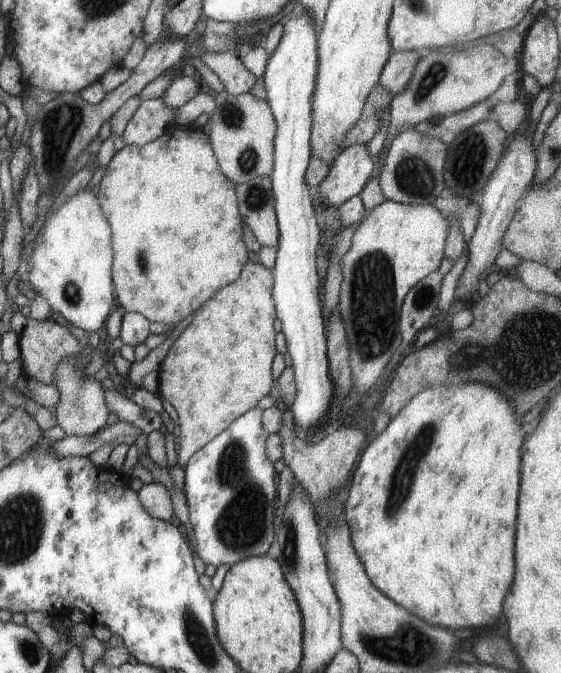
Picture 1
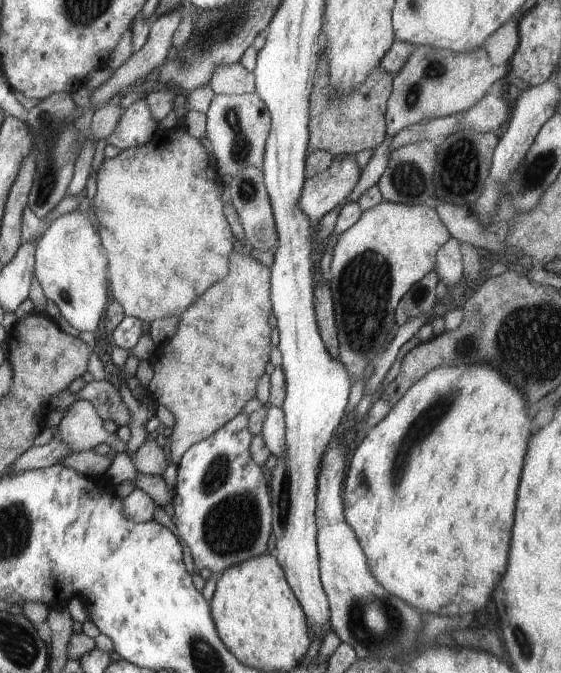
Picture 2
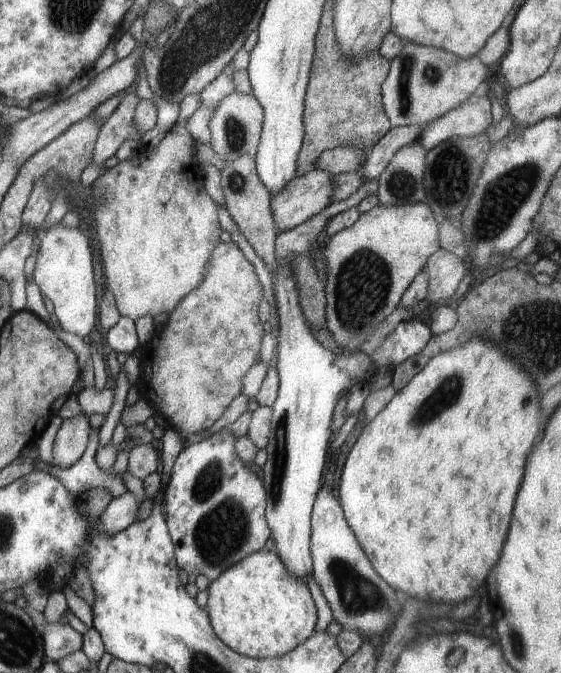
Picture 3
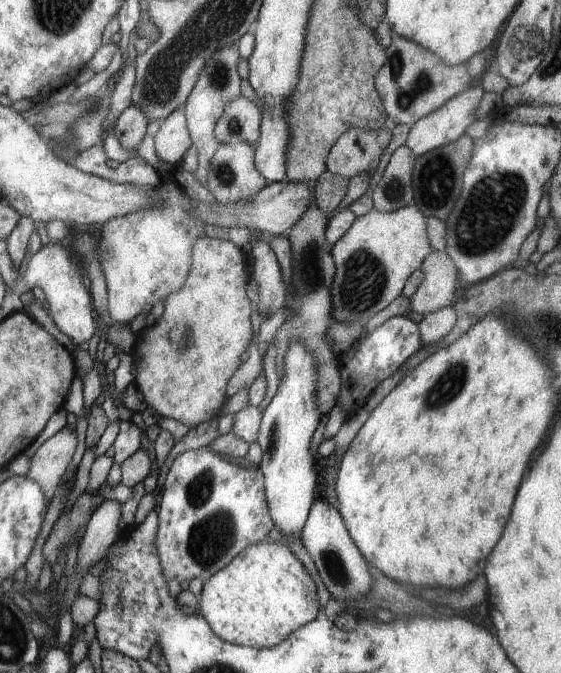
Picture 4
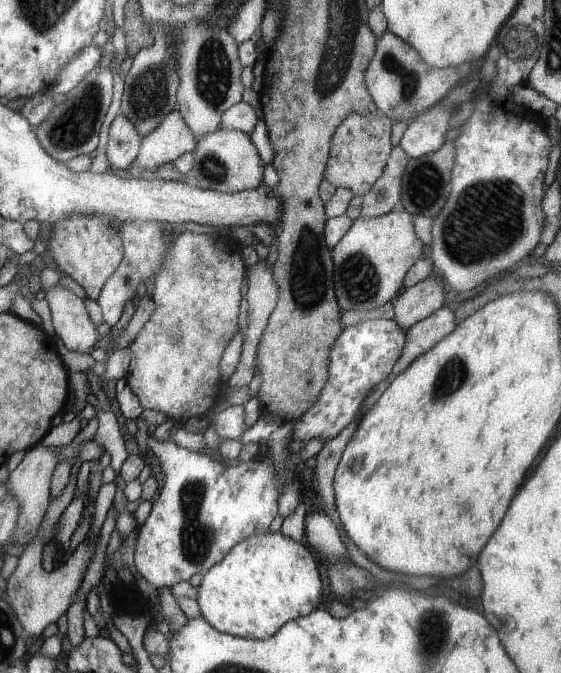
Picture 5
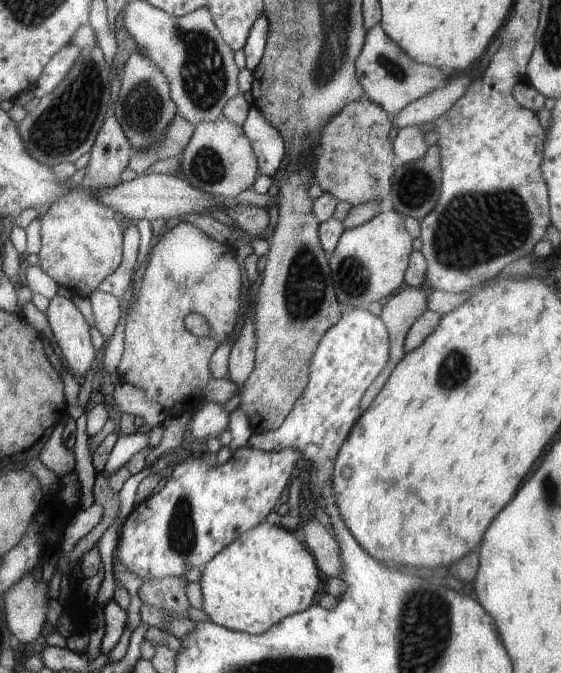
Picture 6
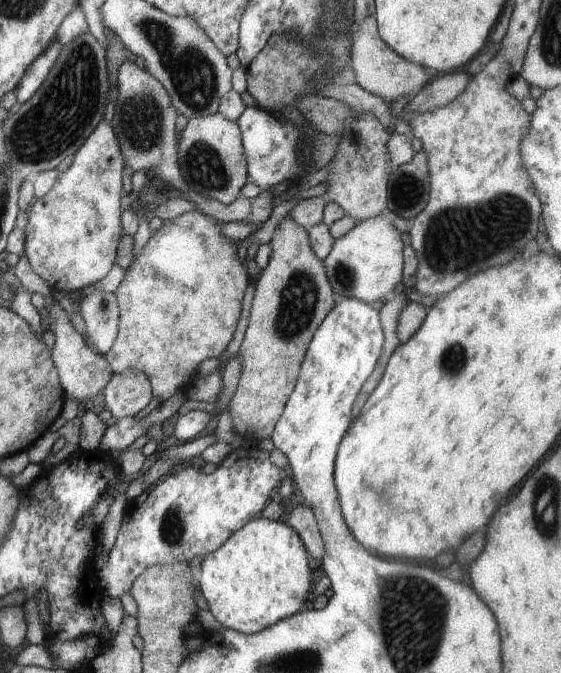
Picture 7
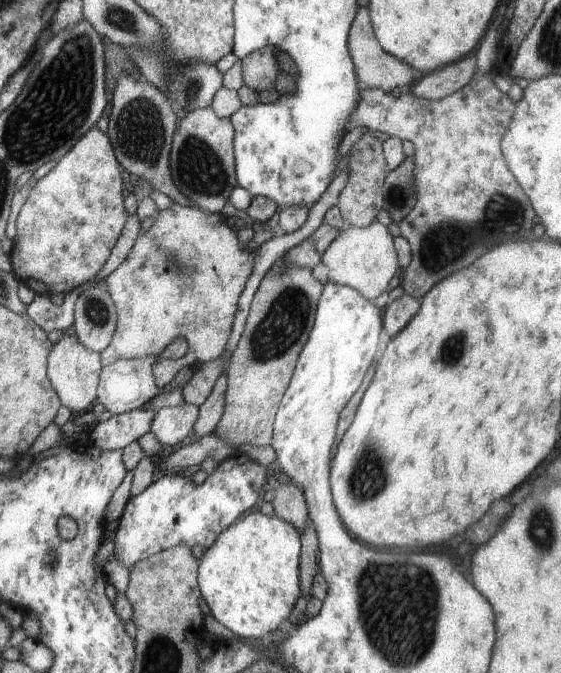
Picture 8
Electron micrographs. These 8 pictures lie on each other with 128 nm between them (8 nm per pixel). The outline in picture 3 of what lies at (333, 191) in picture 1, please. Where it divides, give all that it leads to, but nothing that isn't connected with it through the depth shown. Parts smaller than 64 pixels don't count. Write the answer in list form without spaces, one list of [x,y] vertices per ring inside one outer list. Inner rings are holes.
[[[312,168],[297,174],[283,190],[270,197],[270,211],[279,232],[305,222],[331,204],[332,176],[319,168]]]

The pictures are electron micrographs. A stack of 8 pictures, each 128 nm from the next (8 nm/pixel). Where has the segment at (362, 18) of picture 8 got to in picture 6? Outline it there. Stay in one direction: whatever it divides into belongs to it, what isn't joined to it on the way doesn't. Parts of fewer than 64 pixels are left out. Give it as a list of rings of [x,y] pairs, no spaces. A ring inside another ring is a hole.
[[[379,23],[366,30],[362,50],[354,62],[354,73],[364,96],[378,104],[389,117],[396,115],[415,99],[425,96],[448,78],[438,68],[415,62],[383,32]]]

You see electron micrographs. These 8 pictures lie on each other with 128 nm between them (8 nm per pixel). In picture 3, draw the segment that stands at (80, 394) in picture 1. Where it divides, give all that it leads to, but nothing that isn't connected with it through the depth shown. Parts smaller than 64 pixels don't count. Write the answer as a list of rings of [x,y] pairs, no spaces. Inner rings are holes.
[[[83,412],[63,419],[54,437],[50,464],[64,469],[77,462],[88,443],[89,431],[88,415]]]

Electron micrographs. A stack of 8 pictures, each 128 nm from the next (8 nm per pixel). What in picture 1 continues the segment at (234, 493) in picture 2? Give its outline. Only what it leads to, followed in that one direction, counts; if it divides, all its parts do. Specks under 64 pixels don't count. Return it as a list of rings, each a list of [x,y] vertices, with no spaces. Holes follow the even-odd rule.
[[[255,406],[239,415],[225,430],[196,450],[183,468],[188,521],[195,536],[196,552],[205,565],[232,565],[249,557],[265,555],[271,544],[277,489],[273,463],[266,457],[268,433],[261,427],[262,411]]]

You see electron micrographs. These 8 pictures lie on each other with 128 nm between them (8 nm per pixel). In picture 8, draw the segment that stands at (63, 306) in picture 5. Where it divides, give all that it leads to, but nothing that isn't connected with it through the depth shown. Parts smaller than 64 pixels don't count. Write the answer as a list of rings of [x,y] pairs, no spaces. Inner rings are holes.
[[[70,331],[63,332],[61,338],[49,351],[46,358],[47,378],[59,397],[60,404],[70,411],[85,410],[96,399],[99,373],[102,369],[100,353],[86,349]]]

